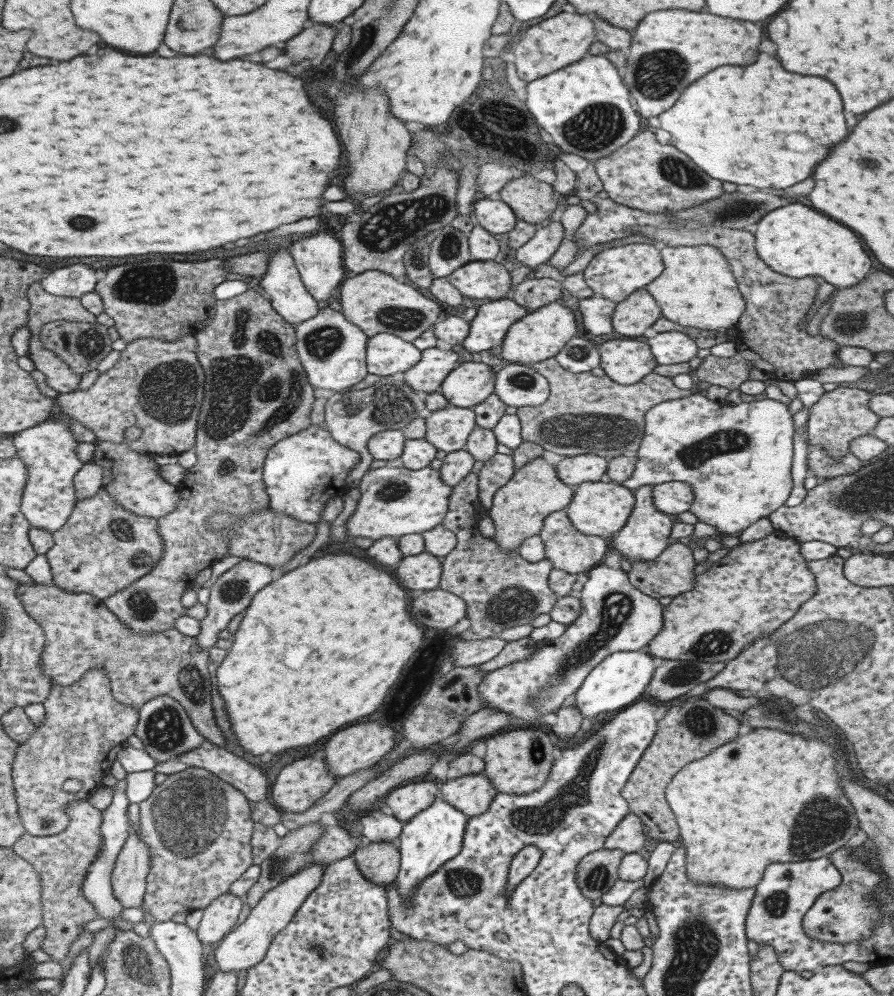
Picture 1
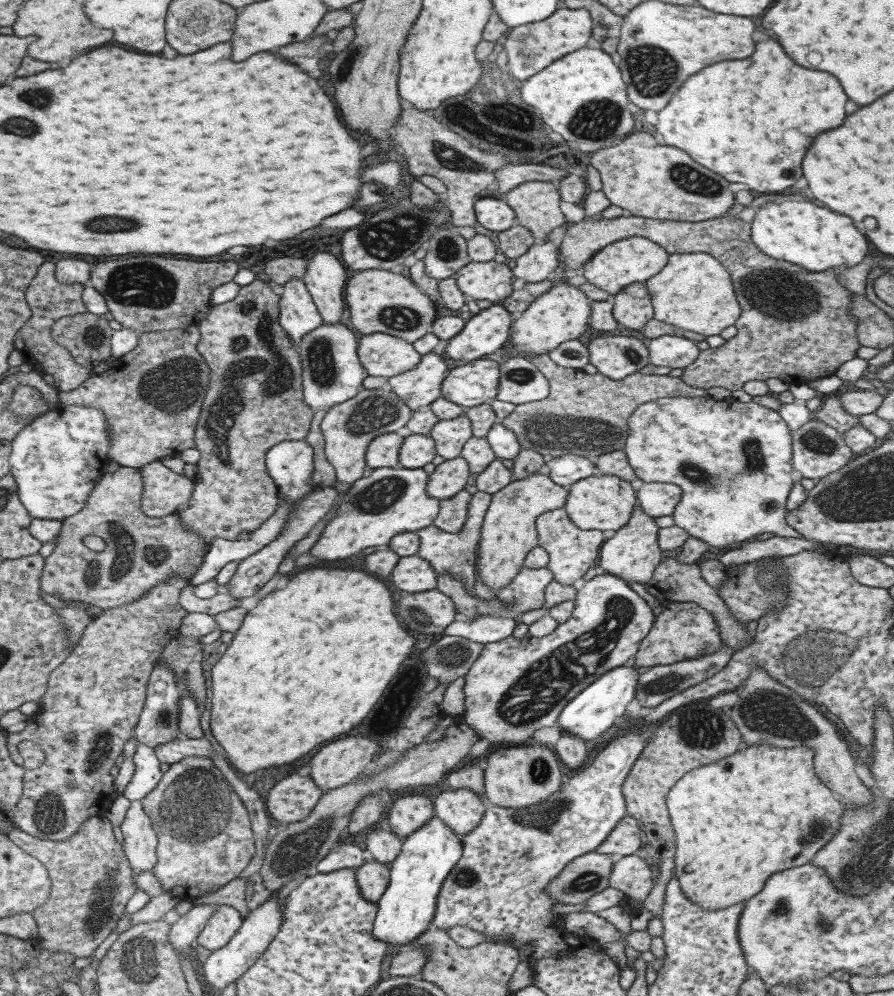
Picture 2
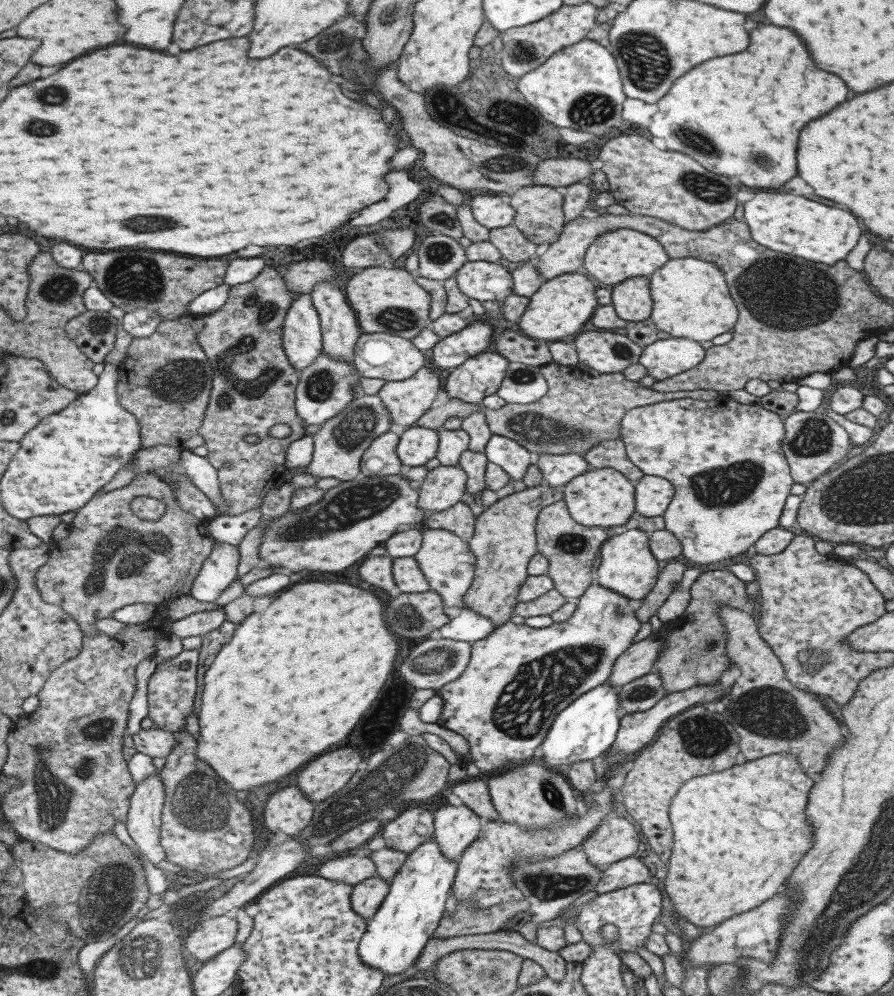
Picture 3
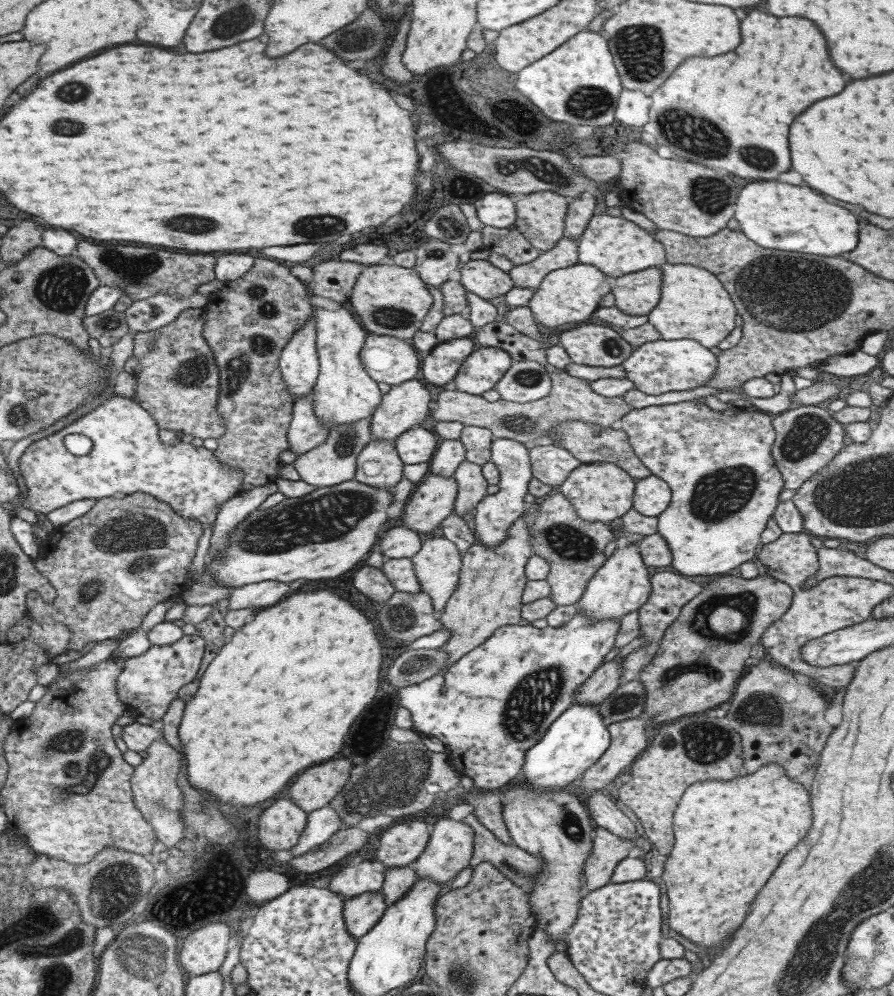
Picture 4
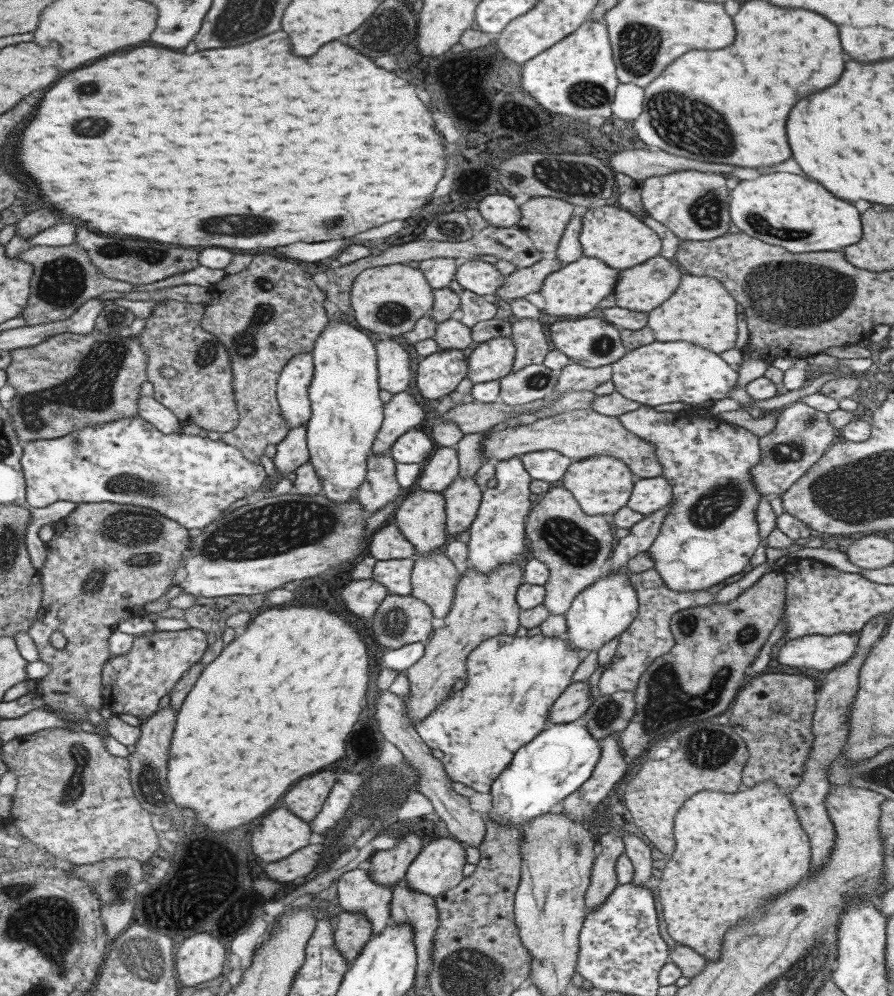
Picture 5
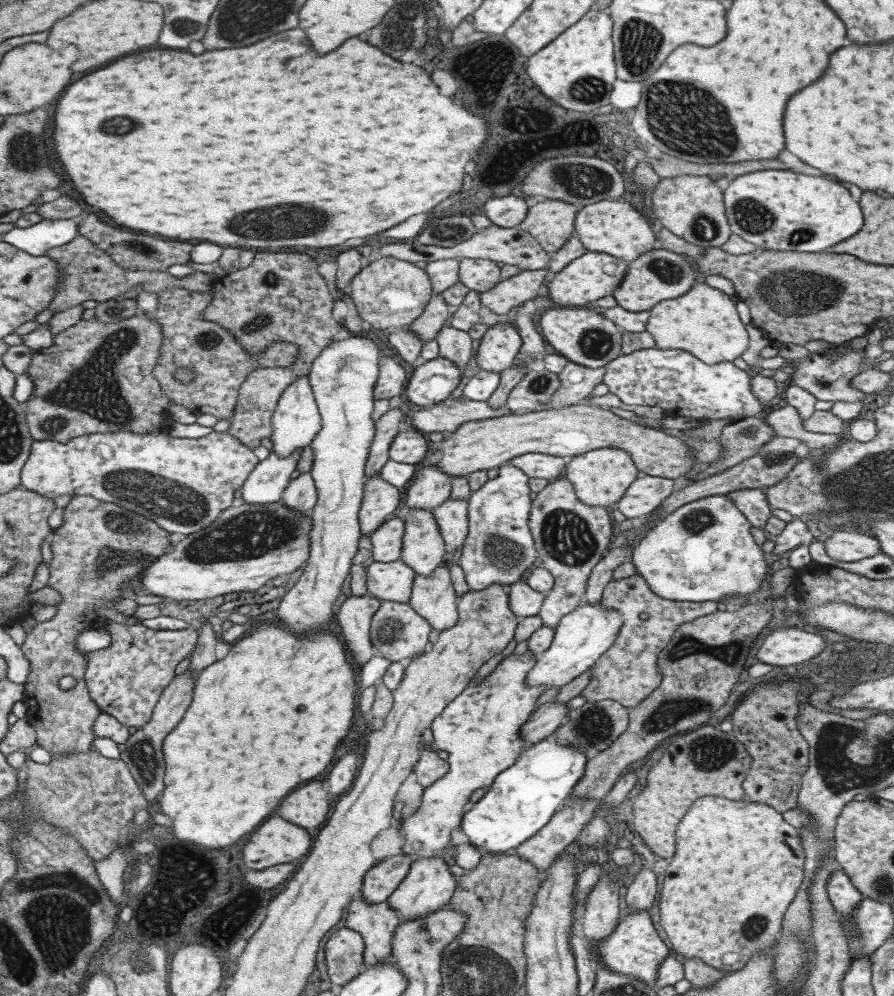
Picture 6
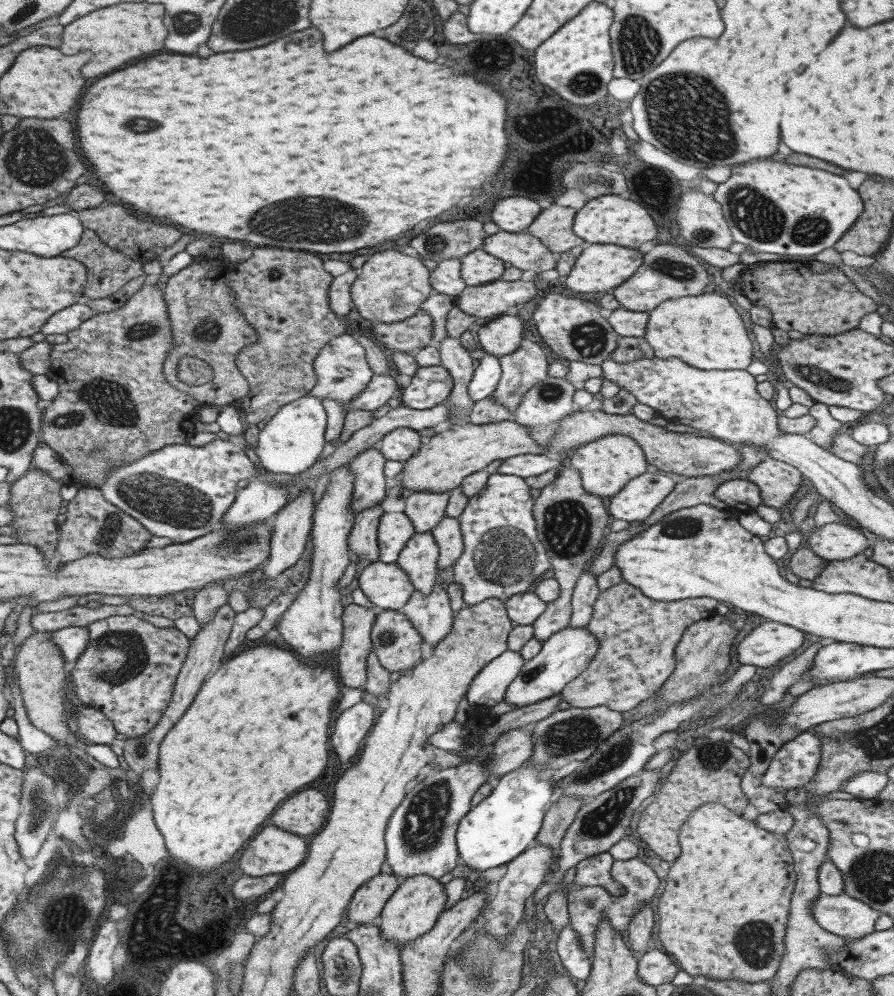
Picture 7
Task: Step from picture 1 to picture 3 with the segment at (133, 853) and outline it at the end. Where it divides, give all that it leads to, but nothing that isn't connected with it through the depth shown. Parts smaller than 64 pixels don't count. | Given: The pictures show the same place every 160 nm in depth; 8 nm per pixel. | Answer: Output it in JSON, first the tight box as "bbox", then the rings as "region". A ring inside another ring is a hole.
{"bbox":[124,771,164,865],"region":[[[156,771],[156,774],[151,774],[134,785],[133,792],[129,795],[130,801],[124,820],[127,834],[141,856],[152,865],[164,859],[159,834],[163,799],[163,787]]]}

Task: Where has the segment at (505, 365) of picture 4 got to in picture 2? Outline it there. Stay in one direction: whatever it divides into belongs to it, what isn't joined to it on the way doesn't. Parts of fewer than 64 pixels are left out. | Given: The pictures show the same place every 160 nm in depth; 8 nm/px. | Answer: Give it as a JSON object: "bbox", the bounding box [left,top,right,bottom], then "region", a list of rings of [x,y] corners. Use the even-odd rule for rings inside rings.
{"bbox":[441,358,499,408],"region":[[[480,358],[454,367],[441,381],[441,397],[463,408],[491,401],[498,391],[499,367],[493,360]]]}

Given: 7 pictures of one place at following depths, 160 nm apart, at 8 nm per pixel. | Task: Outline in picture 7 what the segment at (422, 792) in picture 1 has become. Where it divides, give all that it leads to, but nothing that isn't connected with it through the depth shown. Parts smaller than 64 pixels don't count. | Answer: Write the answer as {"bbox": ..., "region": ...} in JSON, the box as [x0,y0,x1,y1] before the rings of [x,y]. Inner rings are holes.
{"bbox":[349,873,400,925],"region":[[[379,873],[363,883],[349,901],[349,922],[355,925],[375,924],[385,901],[393,894],[399,883],[400,879],[393,873]]]}

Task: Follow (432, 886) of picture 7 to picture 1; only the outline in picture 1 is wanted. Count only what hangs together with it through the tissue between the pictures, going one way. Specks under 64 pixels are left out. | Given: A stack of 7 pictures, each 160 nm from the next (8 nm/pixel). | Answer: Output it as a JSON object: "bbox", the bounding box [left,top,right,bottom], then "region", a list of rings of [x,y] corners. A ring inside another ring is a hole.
{"bbox":[438,772,497,818],"region":[[[482,772],[445,780],[439,785],[438,792],[439,797],[459,809],[467,818],[484,813],[497,793]]]}

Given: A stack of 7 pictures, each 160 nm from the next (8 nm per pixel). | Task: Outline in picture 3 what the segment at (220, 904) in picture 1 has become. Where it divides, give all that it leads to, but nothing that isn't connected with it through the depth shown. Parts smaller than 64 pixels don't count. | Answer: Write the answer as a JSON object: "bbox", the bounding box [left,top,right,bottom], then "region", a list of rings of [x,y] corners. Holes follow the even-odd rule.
{"bbox":[184,914,237,967],"region":[[[232,914],[219,915],[195,924],[184,941],[184,955],[191,967],[202,965],[233,945],[237,923]]]}

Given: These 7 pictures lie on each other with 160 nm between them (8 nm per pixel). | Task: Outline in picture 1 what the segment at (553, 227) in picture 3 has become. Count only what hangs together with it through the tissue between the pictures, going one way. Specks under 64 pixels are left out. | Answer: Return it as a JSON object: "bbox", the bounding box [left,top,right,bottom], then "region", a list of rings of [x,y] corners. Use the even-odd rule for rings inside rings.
{"bbox":[498,173,560,227],"region":[[[524,173],[509,179],[498,192],[517,220],[539,227],[555,217],[560,210],[553,200],[553,189],[549,181]]]}

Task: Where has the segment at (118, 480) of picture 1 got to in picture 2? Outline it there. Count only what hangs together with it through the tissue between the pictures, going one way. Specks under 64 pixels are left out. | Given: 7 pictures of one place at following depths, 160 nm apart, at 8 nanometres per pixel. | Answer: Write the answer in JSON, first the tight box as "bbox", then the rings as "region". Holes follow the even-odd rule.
{"bbox":[137,461,195,518],"region":[[[159,461],[137,469],[143,483],[140,510],[147,518],[178,514],[187,508],[195,490],[191,479],[169,471]]]}

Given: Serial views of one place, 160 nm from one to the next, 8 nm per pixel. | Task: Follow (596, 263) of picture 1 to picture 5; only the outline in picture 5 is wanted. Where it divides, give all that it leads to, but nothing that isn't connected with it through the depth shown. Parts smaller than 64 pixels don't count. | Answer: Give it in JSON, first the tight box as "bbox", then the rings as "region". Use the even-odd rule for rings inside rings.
{"bbox":[578,205,660,270],"region":[[[615,205],[596,206],[587,209],[581,217],[581,228],[578,241],[582,255],[598,258],[609,268],[624,270],[641,264],[657,256],[660,252],[660,238],[648,227],[641,218]]]}

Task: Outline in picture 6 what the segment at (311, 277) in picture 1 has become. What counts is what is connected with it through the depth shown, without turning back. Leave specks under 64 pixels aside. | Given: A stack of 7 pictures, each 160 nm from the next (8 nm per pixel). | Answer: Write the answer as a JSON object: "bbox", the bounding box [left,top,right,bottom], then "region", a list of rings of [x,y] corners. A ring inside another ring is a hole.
{"bbox":[276,333,378,634],"region":[[[345,333],[333,338],[312,360],[308,370],[308,383],[321,421],[321,428],[308,444],[312,458],[308,474],[317,500],[310,514],[309,553],[303,572],[276,609],[277,620],[287,632],[307,634],[328,630],[325,626],[332,621],[333,602],[357,551],[364,466],[374,435],[371,410],[378,375],[377,354],[377,345],[366,336]]]}

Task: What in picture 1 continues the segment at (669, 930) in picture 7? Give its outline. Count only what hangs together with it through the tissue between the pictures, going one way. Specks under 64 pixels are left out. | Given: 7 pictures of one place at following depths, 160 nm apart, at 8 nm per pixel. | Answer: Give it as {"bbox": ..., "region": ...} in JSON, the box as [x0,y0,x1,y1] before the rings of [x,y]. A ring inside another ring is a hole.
{"bbox":[664,728,859,889],"region":[[[772,728],[751,729],[744,736],[736,736],[725,744],[720,744],[713,752],[687,764],[677,771],[665,787],[664,797],[674,814],[678,826],[677,843],[685,847],[686,876],[690,881],[702,885],[719,885],[726,889],[751,888],[759,882],[765,867],[772,862],[799,862],[821,858],[846,844],[859,829],[855,811],[840,785],[840,777],[835,771],[834,750],[823,740],[807,739],[800,734],[791,734]]]}

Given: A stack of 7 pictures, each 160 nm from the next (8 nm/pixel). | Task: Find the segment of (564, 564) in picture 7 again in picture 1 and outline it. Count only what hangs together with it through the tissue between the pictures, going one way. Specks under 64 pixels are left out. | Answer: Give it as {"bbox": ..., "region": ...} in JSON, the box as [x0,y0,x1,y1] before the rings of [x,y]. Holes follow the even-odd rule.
{"bbox":[538,509,607,577],"region":[[[564,509],[550,513],[542,521],[538,533],[544,547],[545,559],[551,562],[552,568],[567,571],[582,577],[586,571],[600,564],[607,554],[607,544],[599,536],[580,534],[567,519]]]}

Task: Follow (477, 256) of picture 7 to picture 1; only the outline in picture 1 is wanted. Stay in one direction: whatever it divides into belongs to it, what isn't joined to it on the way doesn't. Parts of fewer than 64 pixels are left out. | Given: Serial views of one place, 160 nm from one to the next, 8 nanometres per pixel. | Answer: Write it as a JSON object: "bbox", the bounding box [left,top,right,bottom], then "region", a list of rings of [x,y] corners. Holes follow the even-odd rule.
{"bbox":[446,260,511,302],"region":[[[470,260],[453,270],[446,279],[463,297],[486,302],[505,299],[511,286],[509,272],[492,260]]]}

